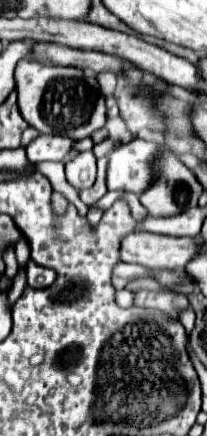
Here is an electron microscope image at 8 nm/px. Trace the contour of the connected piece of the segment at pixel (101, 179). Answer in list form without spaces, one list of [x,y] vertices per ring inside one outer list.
[[[102,157],[97,160],[97,176],[94,185],[90,189],[78,191],[80,199],[90,206],[102,198],[107,192],[106,175],[107,175],[108,158]]]

